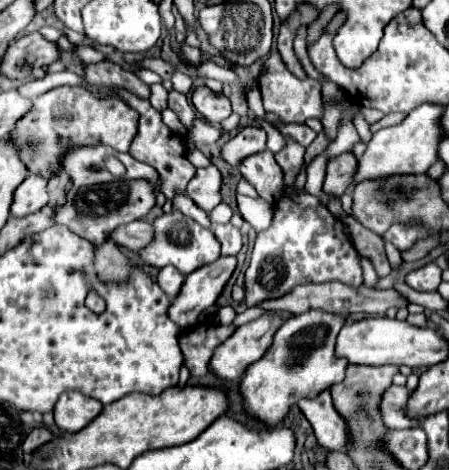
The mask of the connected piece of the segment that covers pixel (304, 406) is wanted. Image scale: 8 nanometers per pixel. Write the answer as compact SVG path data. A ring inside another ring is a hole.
M330 390L322 392L314 400L300 400L298 408L306 416L306 420L312 424L318 444L322 444L328 450L346 452L348 448L346 444L350 442L350 430L346 420L334 408Z

